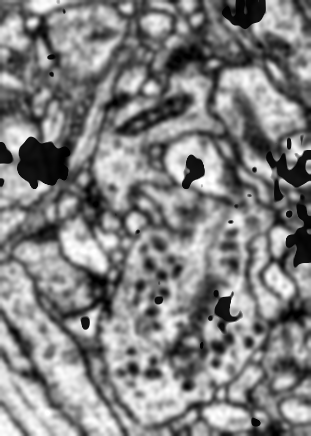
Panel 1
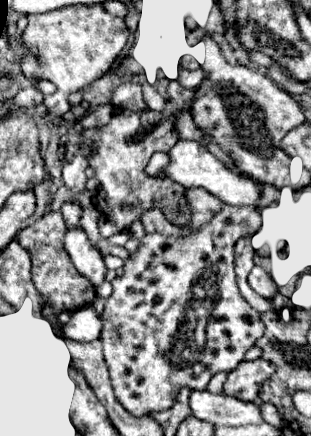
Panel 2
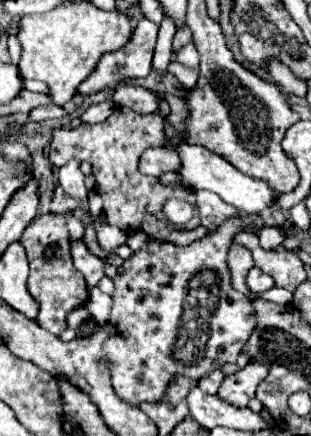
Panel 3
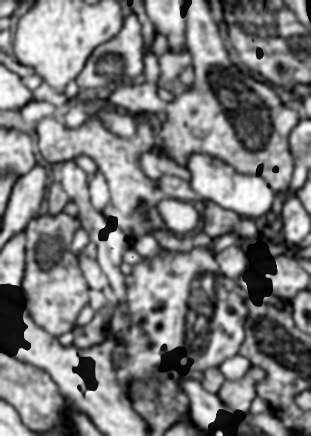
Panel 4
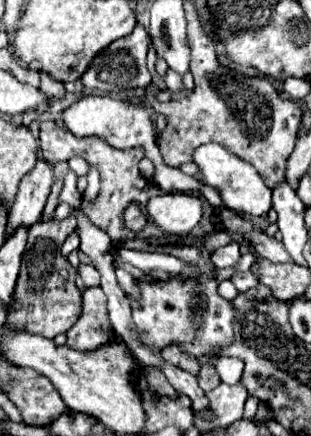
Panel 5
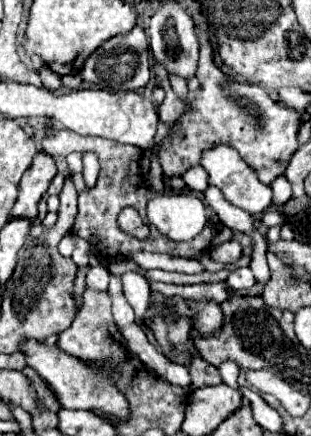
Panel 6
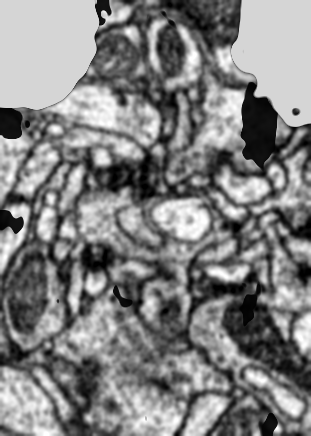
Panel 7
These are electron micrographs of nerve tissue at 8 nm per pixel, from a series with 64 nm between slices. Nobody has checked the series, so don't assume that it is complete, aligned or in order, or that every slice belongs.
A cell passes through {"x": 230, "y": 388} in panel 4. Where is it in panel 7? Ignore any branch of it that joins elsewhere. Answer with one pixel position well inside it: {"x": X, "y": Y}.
{"x": 206, "y": 411}

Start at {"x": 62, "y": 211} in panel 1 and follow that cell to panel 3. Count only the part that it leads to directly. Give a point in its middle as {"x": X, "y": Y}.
{"x": 76, "y": 229}

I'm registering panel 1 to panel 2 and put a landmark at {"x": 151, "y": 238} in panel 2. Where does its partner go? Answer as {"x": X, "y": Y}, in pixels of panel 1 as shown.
{"x": 150, "y": 235}

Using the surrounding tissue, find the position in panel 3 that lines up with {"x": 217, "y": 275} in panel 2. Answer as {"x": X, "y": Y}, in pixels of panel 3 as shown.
{"x": 218, "y": 275}

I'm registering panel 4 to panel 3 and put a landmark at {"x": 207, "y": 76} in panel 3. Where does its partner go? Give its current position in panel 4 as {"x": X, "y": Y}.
{"x": 205, "y": 74}

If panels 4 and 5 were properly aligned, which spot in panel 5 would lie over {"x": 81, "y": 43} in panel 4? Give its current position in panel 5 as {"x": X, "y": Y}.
{"x": 89, "y": 44}

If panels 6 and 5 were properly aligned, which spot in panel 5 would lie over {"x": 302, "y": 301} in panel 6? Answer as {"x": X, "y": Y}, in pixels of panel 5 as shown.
{"x": 299, "y": 303}

